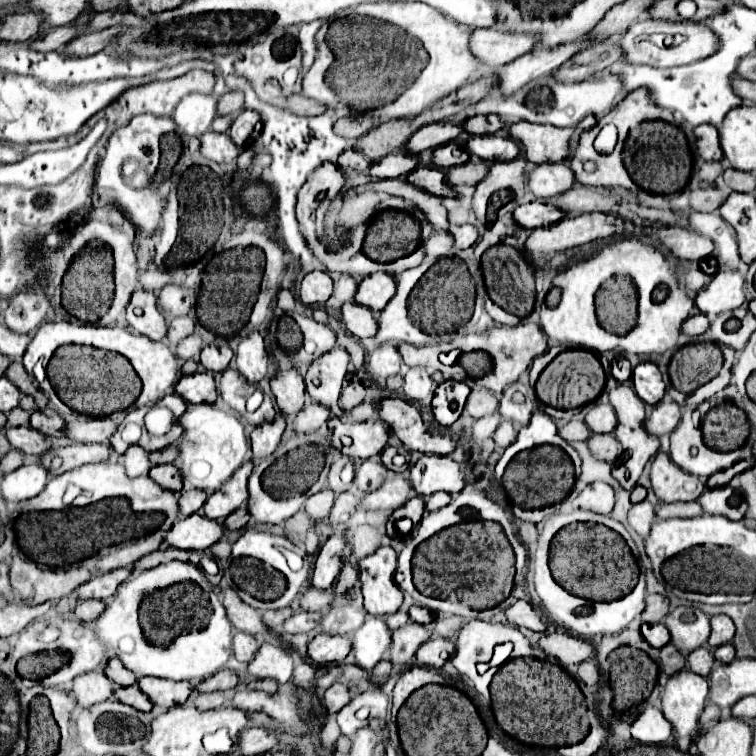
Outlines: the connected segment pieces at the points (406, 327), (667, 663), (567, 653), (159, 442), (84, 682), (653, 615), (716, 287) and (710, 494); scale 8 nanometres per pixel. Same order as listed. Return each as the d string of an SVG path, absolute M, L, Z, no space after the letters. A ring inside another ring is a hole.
M425 258L425 260L423 260L423 262L421 262L421 264L419 264L419 266L417 266L417 268L409 268L409 270L405 270L405 272L401 272L401 274L397 274L397 294L395 294L395 296L393 296L393 298L391 298L391 300L389 300L389 304L387 304L387 306L385 306L385 308L383 308L383 310L381 310L381 312L379 312L379 332L377 332L377 334L375 334L375 338L379 338L379 340L381 340L381 342L379 342L379 344L383 344L383 342L395 342L395 344L397 344L397 342L409 342L409 344L415 344L415 346L423 346L423 344L429 344L429 334L427 334L427 332L423 332L423 328L421 328L421 326L419 326L419 324L415 324L415 322L413 322L413 320L411 320L411 318L409 318L409 304L407 304L407 300L409 300L409 294L411 294L411 290L413 290L413 288L415 288L415 284L417 284L417 282L419 282L419 278L421 278L421 276L423 276L423 274L425 274L425 272L427 272L427 270L429 270L429 268L431 268L431 266L433 266L433 264L435 264L435 260L437 260L437 258ZM403 274L405 274L405 276L407 276L407 274L415 274L415 276L413 276L413 278L415 278L415 280L417 280L417 282L413 282L413 284L407 284L407 282L405 282L405 276L403 276Z
M667 644L663 650L661 650L661 662L659 662L659 668L667 674L675 674L679 670L683 670L685 666L685 658L683 654L673 646L673 644Z
M553 632L543 636L539 644L551 658L555 658L561 666L581 664L593 654L593 646L581 638L573 638L567 632Z
M175 424L175 428L173 428L167 436L161 436L161 438L149 436L149 434L143 430L143 436L139 438L139 446L143 446L143 448L149 450L149 452L155 452L155 450L161 450L161 448L173 444L183 432L185 432L185 430L183 430L183 426L179 426L179 424Z
M102 668L97 669L98 672L87 672L83 676L77 676L73 682L73 692L81 708L105 702L115 692L115 684L107 678Z
M649 594L647 596L647 608L641 614L641 618L647 624L657 624L667 616L667 612L669 612L669 598L661 596L661 594Z
M737 270L717 272L705 292L709 298L701 298L703 292L699 292L695 306L707 316L717 316L735 310L745 302L745 280Z
M721 486L721 488L713 488L713 490L707 488L699 496L699 504L709 514L721 514L721 516L727 516L727 518L735 520L735 506L729 504L731 496L733 496L731 486Z

